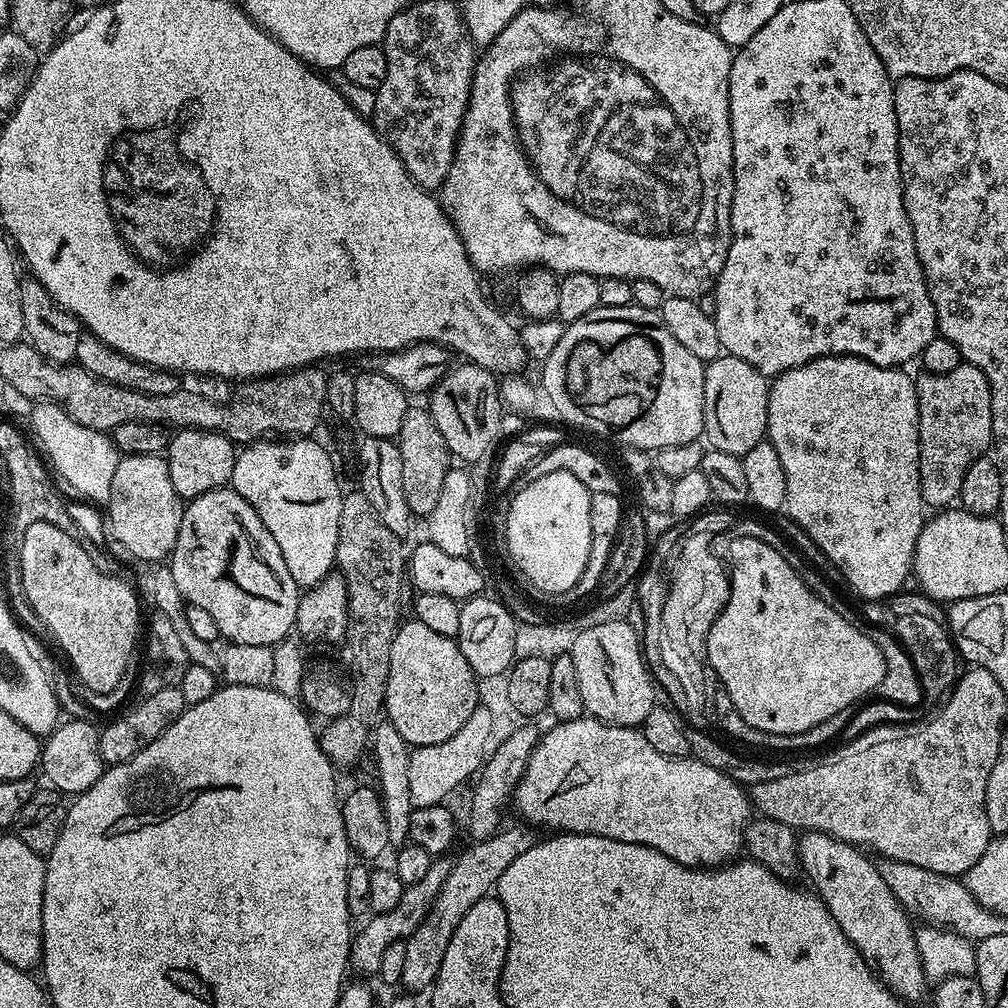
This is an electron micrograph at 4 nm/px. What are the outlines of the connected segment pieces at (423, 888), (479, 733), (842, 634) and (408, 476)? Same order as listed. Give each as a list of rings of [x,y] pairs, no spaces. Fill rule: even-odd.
[[[448,858],[433,859],[430,871],[424,875],[422,882],[414,882],[407,885],[402,894],[398,906],[389,912],[377,912],[371,918],[363,921],[364,929],[357,931],[352,937],[352,949],[348,955],[348,962],[351,971],[379,973],[380,963],[382,962],[382,953],[386,951],[386,946],[390,942],[407,938],[414,930],[421,926],[422,920],[426,918],[428,911],[434,906],[435,899],[438,898],[439,891],[442,890],[443,883],[446,882],[447,875],[453,866],[453,861]]]
[[[486,704],[476,706],[462,729],[444,742],[418,747],[411,751],[408,762],[410,798],[413,807],[432,806],[443,803],[460,784],[475,777],[487,759],[494,728],[494,714]]]
[[[752,534],[740,536],[729,544],[727,541],[726,556],[732,559],[732,593],[722,614],[707,629],[706,664],[716,671],[719,687],[730,694],[730,702],[734,702],[745,722],[773,734],[802,734],[840,710],[851,709],[855,700],[883,685],[885,662],[871,635],[813,594],[778,550]]]
[[[408,407],[406,418],[402,418],[398,445],[402,458],[402,485],[406,505],[409,506],[413,517],[427,518],[434,506],[438,506],[438,494],[442,494],[442,486],[446,482],[446,474],[450,467],[448,447],[442,434],[438,434],[438,426],[434,426],[434,418],[430,418],[427,407]]]

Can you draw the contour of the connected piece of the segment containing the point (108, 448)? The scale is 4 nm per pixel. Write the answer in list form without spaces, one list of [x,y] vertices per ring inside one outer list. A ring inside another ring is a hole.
[[[40,402],[33,408],[36,409],[32,412],[31,435],[34,440],[36,435],[35,443],[42,449],[51,471],[57,477],[60,475],[77,492],[75,494],[77,497],[96,506],[107,505],[110,486],[114,486],[114,470],[118,470],[121,458],[121,453],[116,451],[116,443],[112,441],[111,435],[107,432],[90,430],[90,426],[82,426],[82,422],[74,422],[68,411],[58,404]]]

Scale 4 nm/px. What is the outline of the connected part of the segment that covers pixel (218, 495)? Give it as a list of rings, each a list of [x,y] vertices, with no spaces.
[[[231,486],[215,488],[185,503],[170,567],[185,605],[193,604],[207,610],[225,641],[246,646],[275,646],[289,639],[295,629],[301,589],[297,588],[294,578],[290,578],[290,570],[286,570],[286,558],[282,558],[274,534],[266,530],[254,506]]]

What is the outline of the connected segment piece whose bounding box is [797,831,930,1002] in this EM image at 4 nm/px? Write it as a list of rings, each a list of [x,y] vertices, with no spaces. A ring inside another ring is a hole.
[[[805,831],[797,841],[797,848],[803,875],[808,876],[813,891],[830,910],[848,940],[871,964],[873,973],[901,1000],[922,999],[930,984],[918,954],[913,921],[886,885],[875,861],[857,845],[820,831]]]

